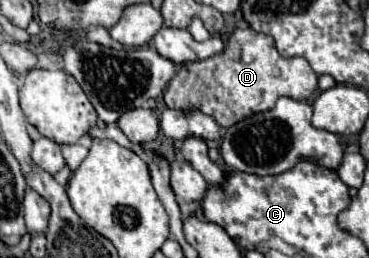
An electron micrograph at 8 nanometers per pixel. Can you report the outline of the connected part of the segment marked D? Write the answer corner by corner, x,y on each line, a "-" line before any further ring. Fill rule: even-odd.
235,29
231,43
223,53
205,61
185,63
181,67
179,75
167,85
165,103
169,109
203,111
205,115
211,115
221,129
227,129
239,119
269,111
283,95
305,101
315,91
317,73
303,57
281,57
275,49
275,41
269,35
253,29

